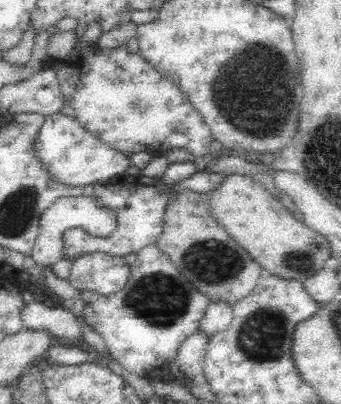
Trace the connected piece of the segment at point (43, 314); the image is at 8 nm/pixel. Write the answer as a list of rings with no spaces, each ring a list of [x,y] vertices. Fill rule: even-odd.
[[[29,301],[20,305],[19,316],[25,329],[43,329],[56,341],[83,343],[81,327],[77,319],[61,305],[47,306],[41,301]]]

